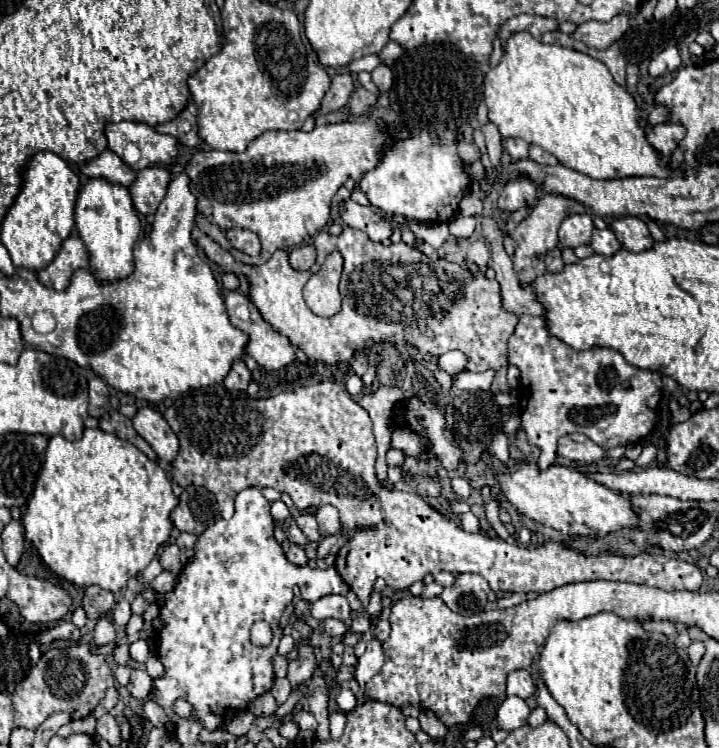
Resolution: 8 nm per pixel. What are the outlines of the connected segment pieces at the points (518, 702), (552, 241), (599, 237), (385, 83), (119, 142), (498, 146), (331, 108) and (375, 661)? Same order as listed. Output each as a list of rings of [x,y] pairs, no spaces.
[[[507,696],[497,710],[497,724],[499,728],[511,732],[515,728],[521,728],[527,722],[529,714],[531,714],[531,708],[523,698]]]
[[[545,194],[529,210],[529,216],[513,228],[511,234],[513,234],[513,240],[517,242],[517,250],[513,254],[513,266],[515,266],[517,278],[521,280],[523,286],[531,286],[537,276],[541,276],[541,274],[547,272],[543,258],[545,258],[547,250],[553,250],[557,246],[557,230],[559,230],[559,224],[567,216],[583,214],[583,212],[585,212],[585,206],[579,204],[579,202],[575,202],[575,200],[569,200],[569,198],[557,196],[557,194]]]
[[[595,228],[593,238],[591,238],[591,248],[595,250],[595,254],[601,254],[601,256],[609,258],[617,250],[621,250],[621,242],[615,238],[615,234],[613,234],[611,228],[605,228],[605,230]]]
[[[381,64],[379,68],[375,68],[375,70],[371,72],[371,76],[373,76],[373,82],[377,84],[377,88],[379,88],[381,92],[387,92],[387,90],[393,86],[393,74],[391,74],[391,68],[385,66],[385,64]]]
[[[117,122],[109,124],[105,134],[109,140],[109,150],[117,156],[122,154],[122,160],[133,170],[169,166],[177,158],[177,138],[171,134],[159,134],[149,124]]]
[[[487,122],[481,126],[483,136],[485,136],[485,144],[487,144],[487,152],[491,158],[491,164],[497,168],[499,160],[501,160],[501,152],[503,152],[503,142],[501,142],[501,134],[497,130],[497,126],[493,122]]]
[[[349,72],[345,74],[337,74],[331,82],[331,88],[329,92],[325,94],[323,98],[323,104],[321,104],[321,112],[335,112],[339,108],[343,108],[351,96],[351,92],[355,90],[355,82],[353,82],[353,76]]]
[[[371,638],[367,642],[367,650],[361,658],[357,658],[357,664],[355,664],[355,680],[361,688],[365,688],[367,680],[371,680],[371,676],[375,676],[375,672],[379,672],[379,668],[383,666],[383,648],[381,648],[381,642],[377,638]]]

